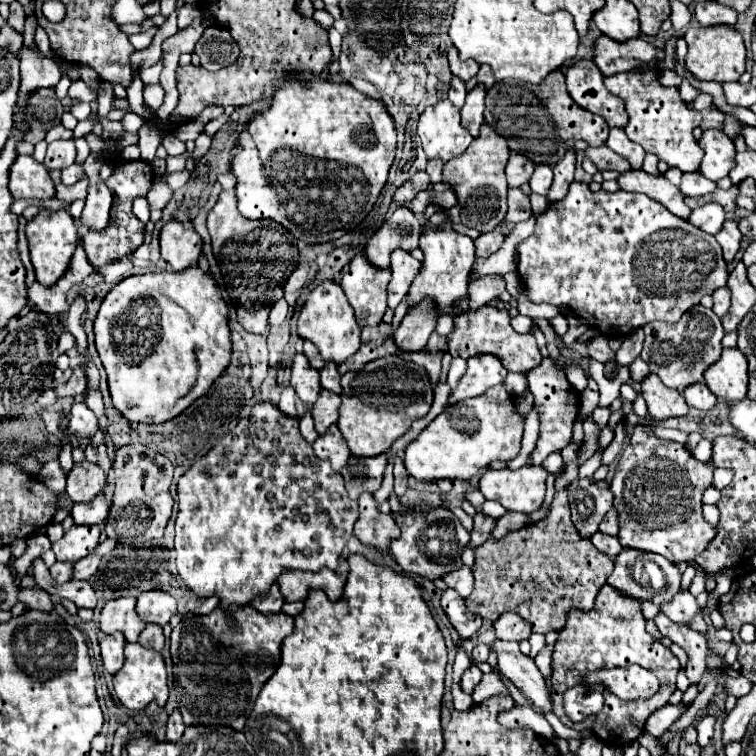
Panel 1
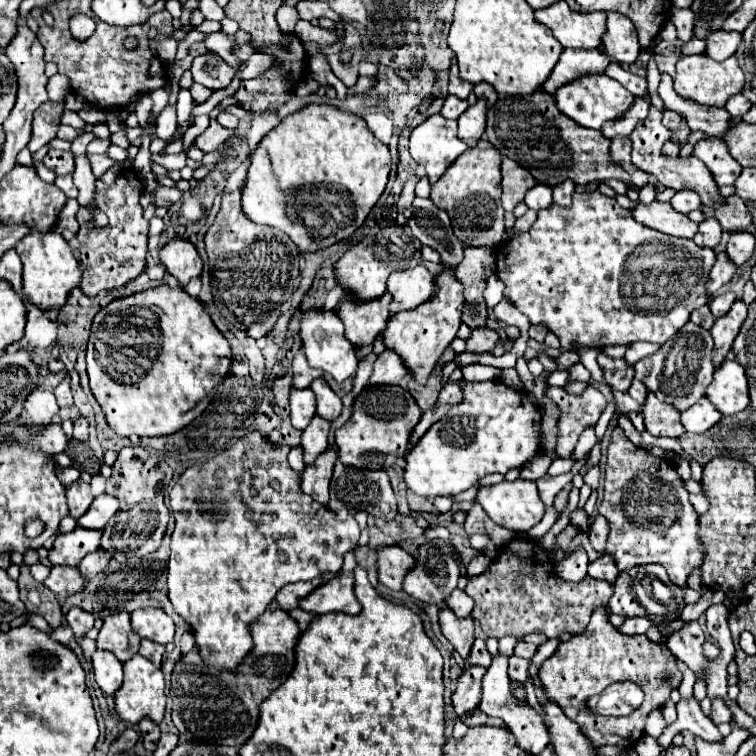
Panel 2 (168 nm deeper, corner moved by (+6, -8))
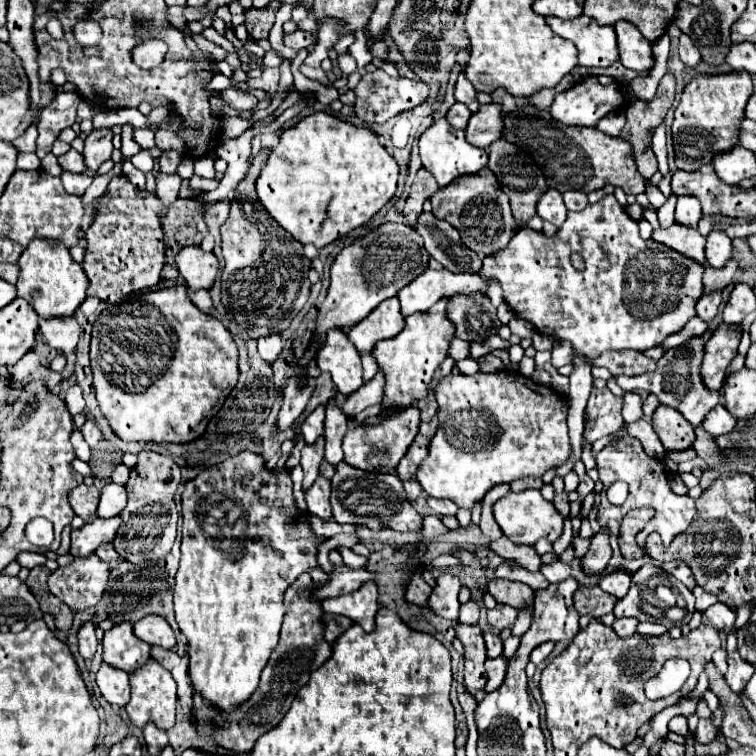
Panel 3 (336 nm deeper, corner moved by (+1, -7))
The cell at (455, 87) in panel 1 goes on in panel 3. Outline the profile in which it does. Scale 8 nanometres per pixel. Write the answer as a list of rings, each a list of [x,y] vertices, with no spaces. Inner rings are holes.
[[[456,102],[456,104],[450,108],[450,112],[446,114],[446,120],[448,120],[454,128],[458,128],[458,130],[464,130],[464,128],[466,128],[468,118],[470,118],[470,110],[468,110],[464,104],[460,104],[460,102]]]

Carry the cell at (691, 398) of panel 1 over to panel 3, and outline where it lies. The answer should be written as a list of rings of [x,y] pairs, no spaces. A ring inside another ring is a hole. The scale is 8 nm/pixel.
[[[718,404],[714,410],[710,410],[710,416],[706,416],[706,424],[702,424],[702,428],[712,436],[722,436],[722,434],[730,434],[736,422],[738,420],[722,404]]]

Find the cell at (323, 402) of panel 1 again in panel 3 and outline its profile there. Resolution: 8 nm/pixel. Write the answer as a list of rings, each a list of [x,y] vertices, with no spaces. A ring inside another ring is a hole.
[[[320,438],[312,446],[302,448],[300,466],[302,466],[302,472],[304,472],[304,480],[302,480],[304,490],[308,490],[314,484],[314,480],[318,478],[318,466],[320,466],[322,458],[324,458],[324,438]]]

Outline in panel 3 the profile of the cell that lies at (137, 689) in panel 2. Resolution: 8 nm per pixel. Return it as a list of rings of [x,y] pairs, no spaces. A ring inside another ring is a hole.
[[[150,658],[142,668],[138,668],[138,672],[130,674],[130,686],[132,686],[132,698],[126,706],[130,722],[138,728],[144,728],[152,720],[160,730],[170,730],[174,726],[176,700],[178,700],[176,698],[176,682],[174,682],[172,674]]]

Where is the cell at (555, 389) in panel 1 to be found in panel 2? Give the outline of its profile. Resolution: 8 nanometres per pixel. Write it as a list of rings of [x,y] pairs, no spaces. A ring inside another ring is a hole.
[[[549,385],[545,395],[551,401],[555,401],[555,405],[561,411],[559,421],[557,421],[559,437],[555,445],[555,455],[569,457],[577,445],[581,431],[587,425],[595,425],[599,421],[603,409],[607,407],[607,401],[593,387],[587,387],[581,397],[575,397],[575,395],[569,395],[563,387]]]

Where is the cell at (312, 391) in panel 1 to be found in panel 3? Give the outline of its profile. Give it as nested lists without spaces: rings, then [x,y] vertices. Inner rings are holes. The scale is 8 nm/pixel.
[[[318,406],[318,408],[304,420],[304,424],[300,426],[300,430],[302,430],[304,442],[306,442],[306,444],[314,444],[314,442],[324,434],[324,408]]]

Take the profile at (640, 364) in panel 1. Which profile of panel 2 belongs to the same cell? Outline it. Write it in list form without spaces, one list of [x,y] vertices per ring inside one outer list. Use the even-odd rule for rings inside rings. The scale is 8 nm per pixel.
[[[633,379],[631,387],[629,387],[629,395],[631,395],[639,405],[643,405],[643,403],[645,403],[645,397],[647,397],[647,387],[641,385],[641,381]]]

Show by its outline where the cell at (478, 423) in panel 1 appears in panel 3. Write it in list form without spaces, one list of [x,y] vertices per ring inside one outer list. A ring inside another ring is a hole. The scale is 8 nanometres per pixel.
[[[500,370],[492,374],[478,372],[474,376],[448,374],[438,380],[434,396],[440,408],[440,424],[436,436],[432,438],[430,454],[416,472],[416,480],[432,498],[446,498],[452,500],[458,508],[472,510],[472,506],[476,502],[482,502],[486,492],[496,484],[510,484],[526,476],[542,478],[546,470],[566,464],[572,454],[566,426],[568,400],[556,390],[552,392],[548,386],[536,384],[518,372]]]

